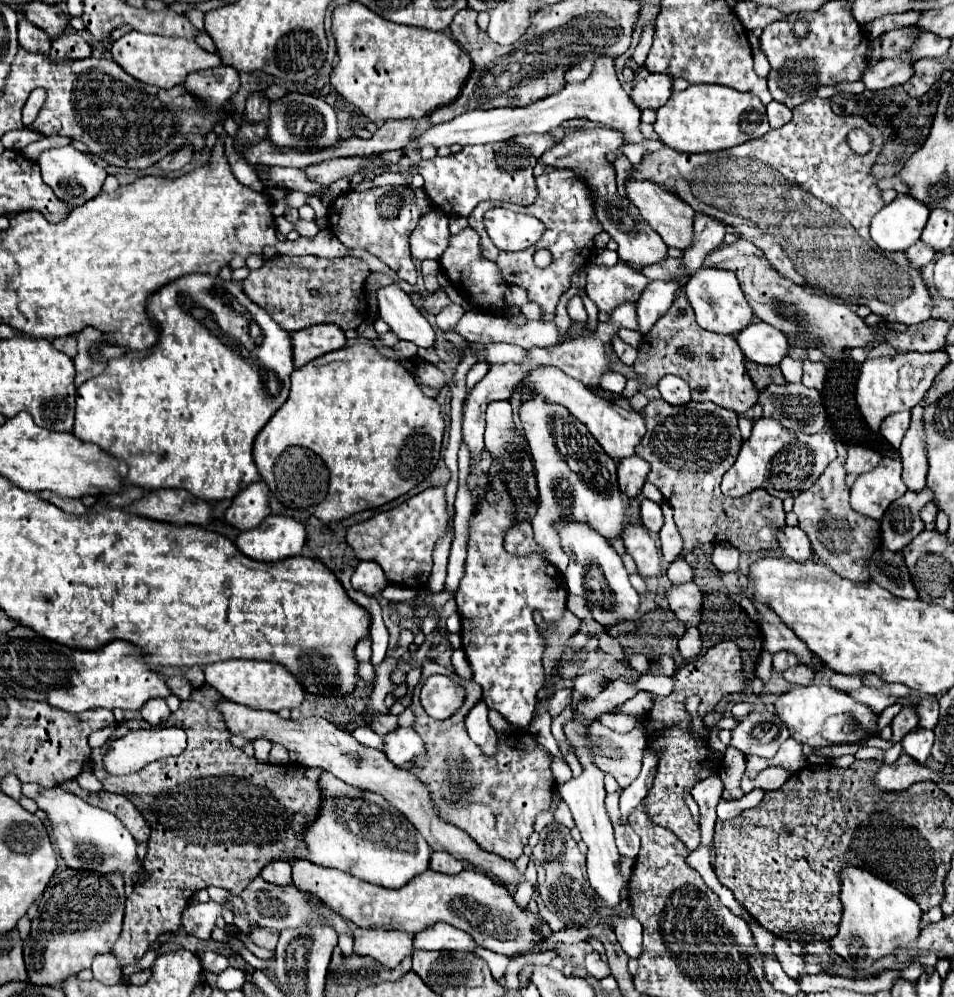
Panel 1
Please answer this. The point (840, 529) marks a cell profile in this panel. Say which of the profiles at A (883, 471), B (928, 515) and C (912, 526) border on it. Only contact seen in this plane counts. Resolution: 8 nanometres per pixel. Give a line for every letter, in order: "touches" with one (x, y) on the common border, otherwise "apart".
A: touches (856, 509)
B: apart
C: touches (880, 532)

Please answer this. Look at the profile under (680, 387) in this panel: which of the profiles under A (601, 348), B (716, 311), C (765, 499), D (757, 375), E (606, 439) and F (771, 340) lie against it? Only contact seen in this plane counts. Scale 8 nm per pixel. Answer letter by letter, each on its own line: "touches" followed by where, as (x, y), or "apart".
A: apart
B: apart
C: touches (674, 404)
D: apart
E: apart
F: apart

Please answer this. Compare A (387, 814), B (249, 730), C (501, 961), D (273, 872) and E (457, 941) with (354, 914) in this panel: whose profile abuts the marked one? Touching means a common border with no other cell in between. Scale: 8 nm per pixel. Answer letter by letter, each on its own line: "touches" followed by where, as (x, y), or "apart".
A: touches (361, 878)
B: touches (488, 876)
C: touches (498, 952)
D: touches (292, 871)
E: touches (453, 926)

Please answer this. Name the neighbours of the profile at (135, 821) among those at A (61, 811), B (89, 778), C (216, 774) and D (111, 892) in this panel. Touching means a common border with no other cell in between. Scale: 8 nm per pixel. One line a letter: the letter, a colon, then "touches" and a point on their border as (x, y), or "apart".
A: touches (101, 808)
B: touches (86, 789)
C: touches (135, 806)
D: apart

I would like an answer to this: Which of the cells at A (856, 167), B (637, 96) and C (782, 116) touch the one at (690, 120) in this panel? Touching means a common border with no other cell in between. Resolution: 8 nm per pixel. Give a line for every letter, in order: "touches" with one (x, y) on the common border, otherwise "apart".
A: touches (716, 150)
B: touches (665, 102)
C: touches (767, 117)

